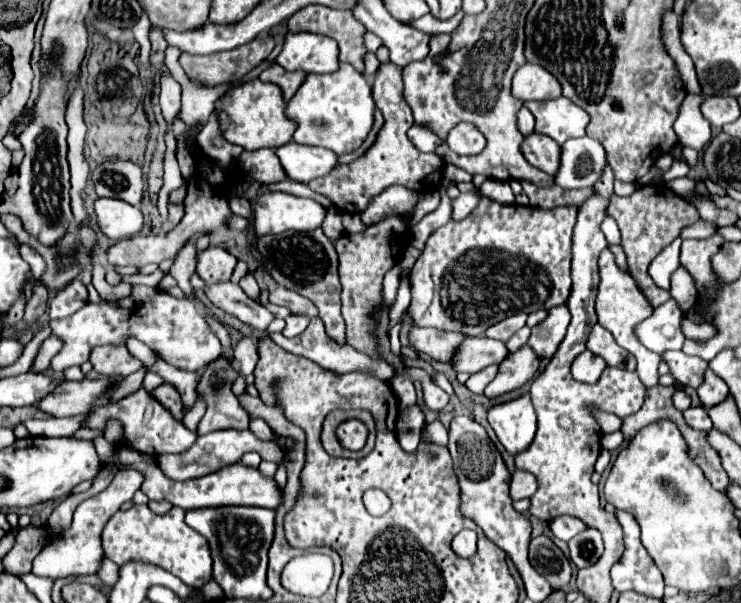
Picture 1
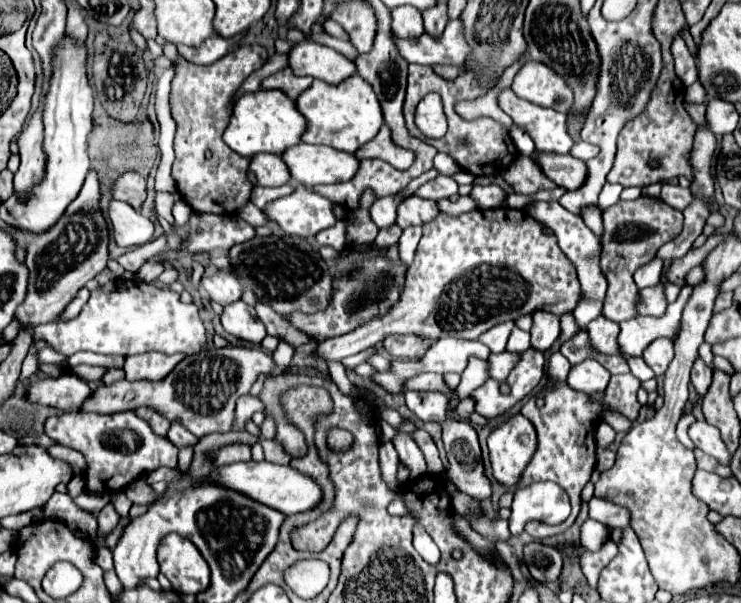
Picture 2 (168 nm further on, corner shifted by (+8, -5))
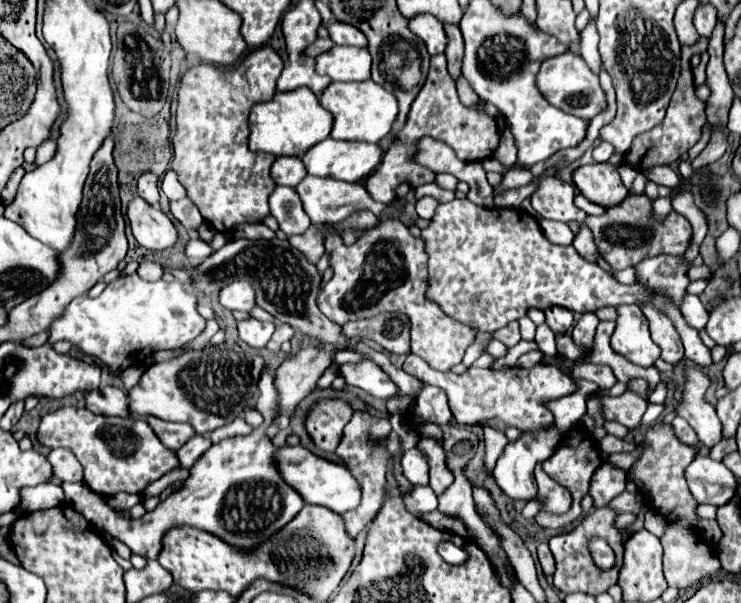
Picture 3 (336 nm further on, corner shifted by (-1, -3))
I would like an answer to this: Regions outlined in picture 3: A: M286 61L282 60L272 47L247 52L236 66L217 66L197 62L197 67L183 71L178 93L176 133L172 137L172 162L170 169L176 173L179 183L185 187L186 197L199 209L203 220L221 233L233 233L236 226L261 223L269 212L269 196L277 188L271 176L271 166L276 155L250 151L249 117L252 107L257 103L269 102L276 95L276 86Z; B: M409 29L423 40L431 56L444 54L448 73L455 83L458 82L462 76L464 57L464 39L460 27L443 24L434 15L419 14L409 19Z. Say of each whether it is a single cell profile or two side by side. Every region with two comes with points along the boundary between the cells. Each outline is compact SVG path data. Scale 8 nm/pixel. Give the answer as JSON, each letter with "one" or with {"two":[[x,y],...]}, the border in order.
{"A":"one","B":{"two":[[444,24],[444,32],[447,36],[447,46],[443,51],[444,53]]}}

